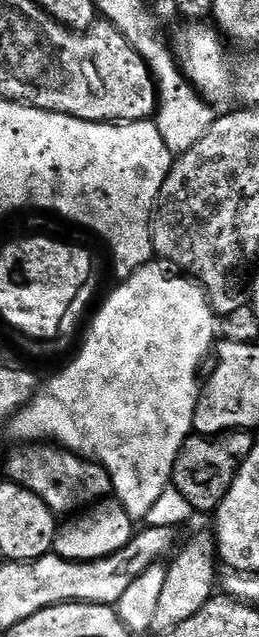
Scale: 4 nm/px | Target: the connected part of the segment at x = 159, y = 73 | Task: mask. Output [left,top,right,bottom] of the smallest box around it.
[125,30,216,155]

